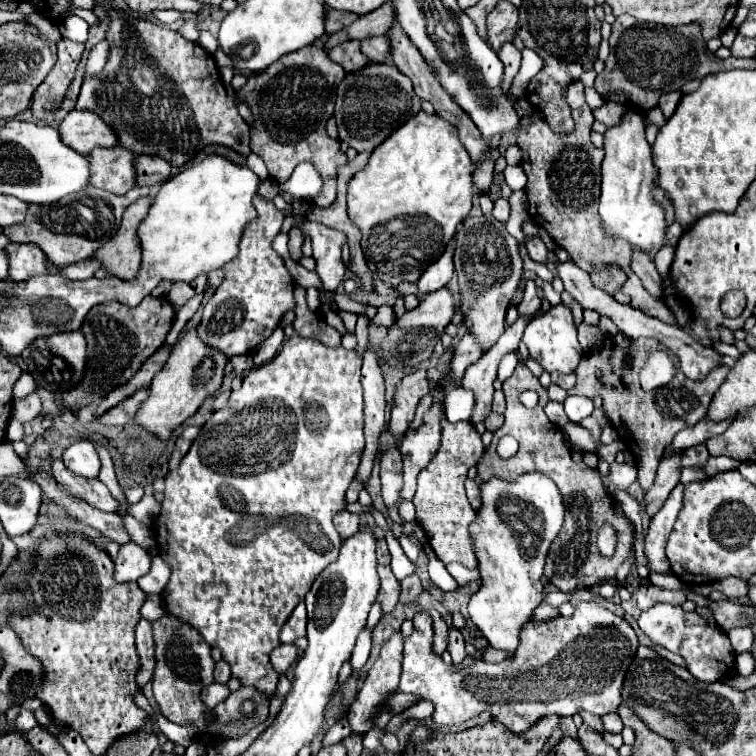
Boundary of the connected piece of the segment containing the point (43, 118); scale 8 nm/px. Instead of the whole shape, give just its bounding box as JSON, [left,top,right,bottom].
[31,38,85,124]

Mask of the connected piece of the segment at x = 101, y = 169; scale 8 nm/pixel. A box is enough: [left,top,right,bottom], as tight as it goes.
[91,144,137,194]

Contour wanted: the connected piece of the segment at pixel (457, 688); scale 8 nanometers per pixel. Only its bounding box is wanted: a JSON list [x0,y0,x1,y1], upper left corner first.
[397,600,639,734]

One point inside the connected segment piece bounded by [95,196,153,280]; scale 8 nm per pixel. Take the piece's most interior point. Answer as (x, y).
(121, 255)

